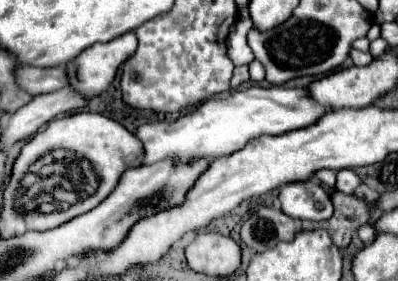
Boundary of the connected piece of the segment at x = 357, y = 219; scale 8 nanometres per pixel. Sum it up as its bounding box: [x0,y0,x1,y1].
[302,192,368,248]

